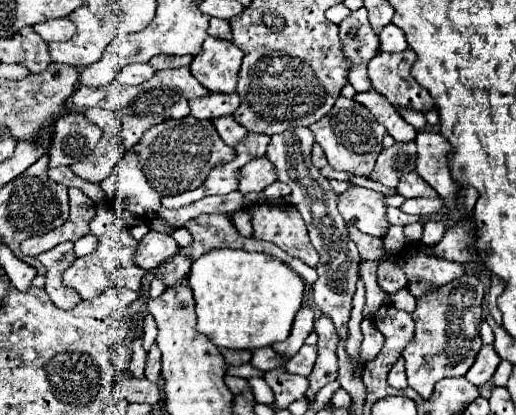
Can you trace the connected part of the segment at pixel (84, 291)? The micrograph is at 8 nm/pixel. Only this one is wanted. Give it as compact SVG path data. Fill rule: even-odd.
M98 206L96 218L90 222L90 232L98 240L98 248L82 258L76 258L70 268L62 274L64 286L76 290L82 300L91 300L98 296L102 290L112 286L124 286L130 290L142 290L142 276L146 274L132 262L132 254L136 252L136 240L130 236L128 228L118 224L118 212L110 206Z

